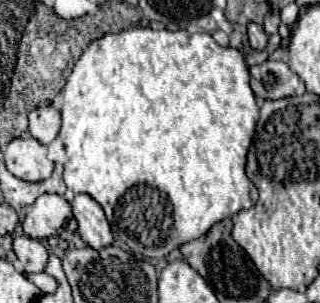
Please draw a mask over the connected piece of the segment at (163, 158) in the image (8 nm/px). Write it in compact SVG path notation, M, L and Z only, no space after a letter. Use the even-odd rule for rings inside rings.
M135 27L123 29L119 33L109 33L103 39L93 41L75 63L67 85L63 87L63 107L61 107L63 125L59 137L67 151L67 163L63 171L63 179L67 189L75 195L87 193L91 195L105 211L107 221L113 227L113 233L129 245L131 251L141 253L143 257L161 259L169 255L181 243L199 239L205 235L215 223L225 217L233 217L241 209L249 209L257 203L255 185L245 175L245 157L251 145L251 137L255 133L255 123L259 119L259 107L255 95L249 87L249 69L247 63L235 47L221 47L213 41L209 33L187 33L187 31L155 31L149 27Z

